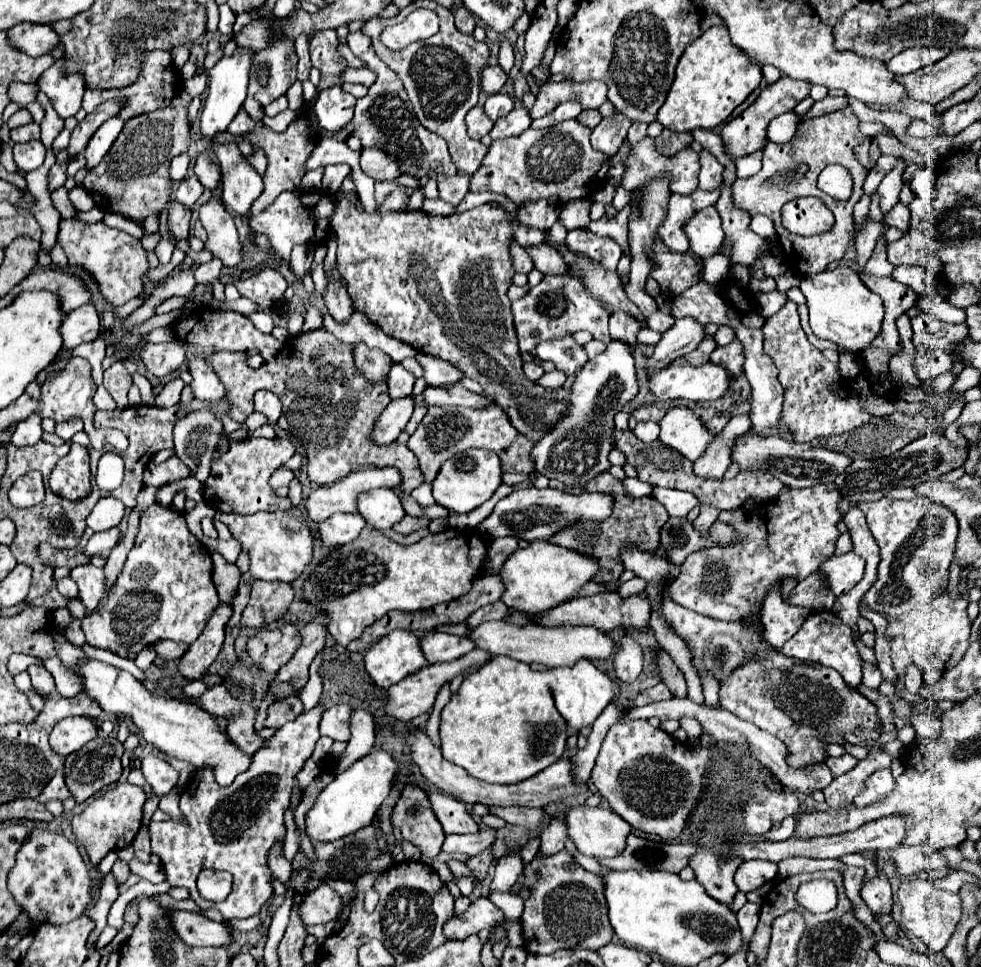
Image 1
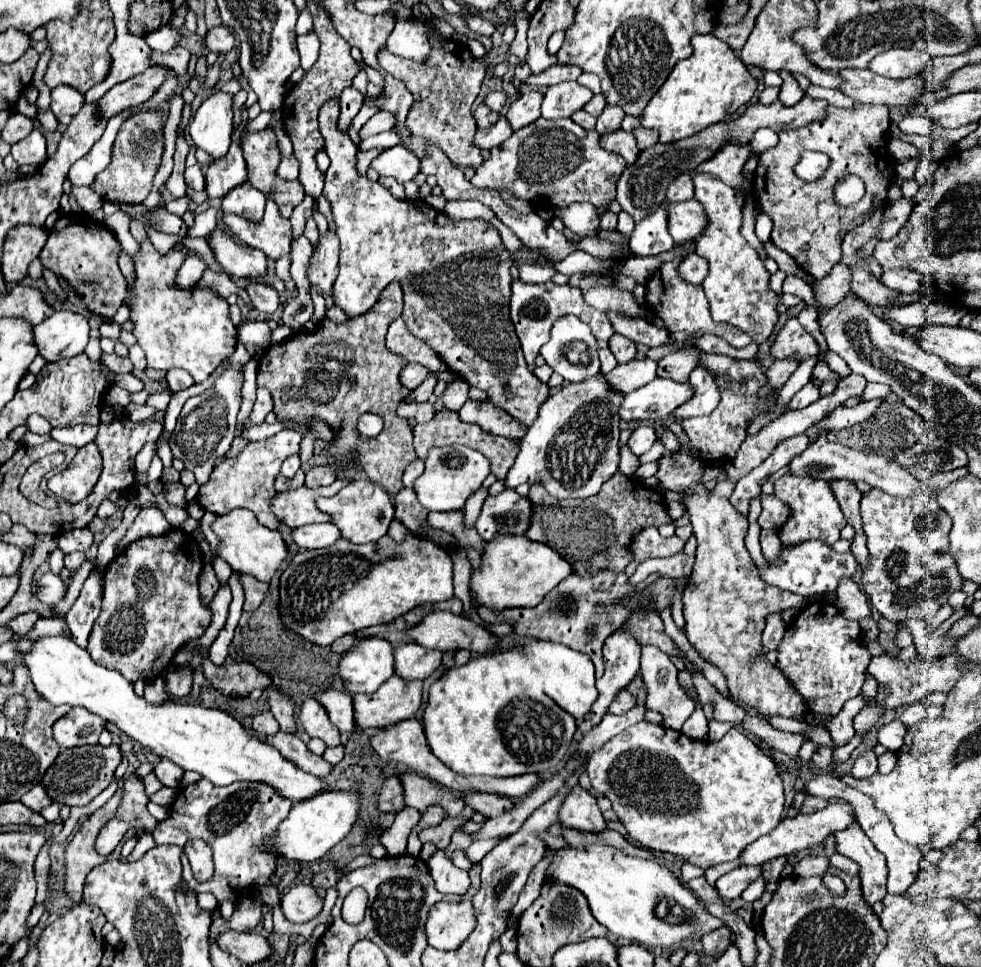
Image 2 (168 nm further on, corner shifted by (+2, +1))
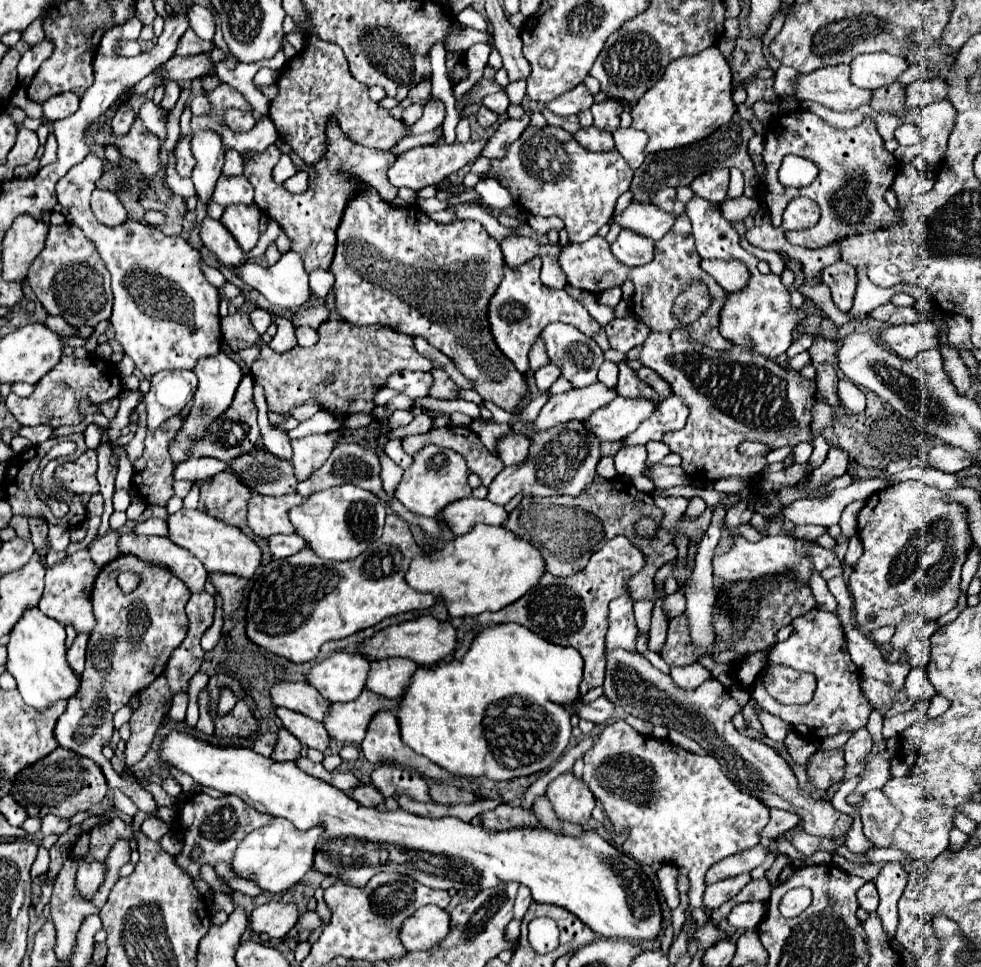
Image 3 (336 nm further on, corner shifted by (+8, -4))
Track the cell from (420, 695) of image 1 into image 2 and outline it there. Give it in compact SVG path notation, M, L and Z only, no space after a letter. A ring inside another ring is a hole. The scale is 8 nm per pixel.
M392 675L386 683L380 685L378 691L368 695L354 695L354 717L356 717L356 723L364 729L388 727L402 719L414 717L420 705L422 705L422 681L414 679L412 683L406 683L406 679Z

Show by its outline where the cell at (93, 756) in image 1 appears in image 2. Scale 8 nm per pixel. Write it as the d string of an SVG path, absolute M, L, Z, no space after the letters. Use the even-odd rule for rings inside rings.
M98 743L98 745L62 749L58 759L54 761L54 765L46 771L42 785L48 789L48 793L54 801L70 805L70 807L74 807L74 805L82 807L82 805L88 805L98 793L102 793L108 787L110 779L114 777L116 767L120 765L120 759L122 759L122 753L120 753L118 745L102 747Z

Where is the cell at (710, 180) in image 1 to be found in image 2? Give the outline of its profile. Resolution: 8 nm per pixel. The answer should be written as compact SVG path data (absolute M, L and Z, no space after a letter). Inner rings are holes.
M696 173L694 199L700 201L708 213L708 227L696 243L696 253L710 263L710 273L704 279L702 287L710 301L712 317L714 321L726 321L740 327L742 331L752 335L756 343L762 343L772 335L778 321L776 305L780 303L780 295L770 289L770 275L764 269L762 259L740 233L742 207L740 203L736 203L734 189L720 179L714 179L712 175Z

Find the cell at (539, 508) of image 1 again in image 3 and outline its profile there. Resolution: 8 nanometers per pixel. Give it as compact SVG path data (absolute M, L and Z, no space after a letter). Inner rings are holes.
M472 496L456 500L444 508L444 512L436 514L436 520L450 528L454 534L466 534L474 524L492 524L502 526L508 518L506 510L498 504L492 504L488 500L476 500Z

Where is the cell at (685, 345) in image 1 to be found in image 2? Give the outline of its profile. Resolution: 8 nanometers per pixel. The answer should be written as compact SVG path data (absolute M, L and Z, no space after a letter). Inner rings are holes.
M644 357L644 359L634 359L630 363L618 365L614 371L610 371L606 375L606 379L612 389L630 393L630 391L650 383L656 377L656 371L658 371L658 361Z

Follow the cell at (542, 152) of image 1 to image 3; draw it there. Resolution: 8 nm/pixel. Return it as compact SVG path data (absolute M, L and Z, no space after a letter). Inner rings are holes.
M528 126L502 160L492 160L492 178L510 192L514 202L530 214L562 218L570 244L586 242L608 224L616 200L630 188L632 176L634 172L616 150L588 152L572 134L556 126Z

